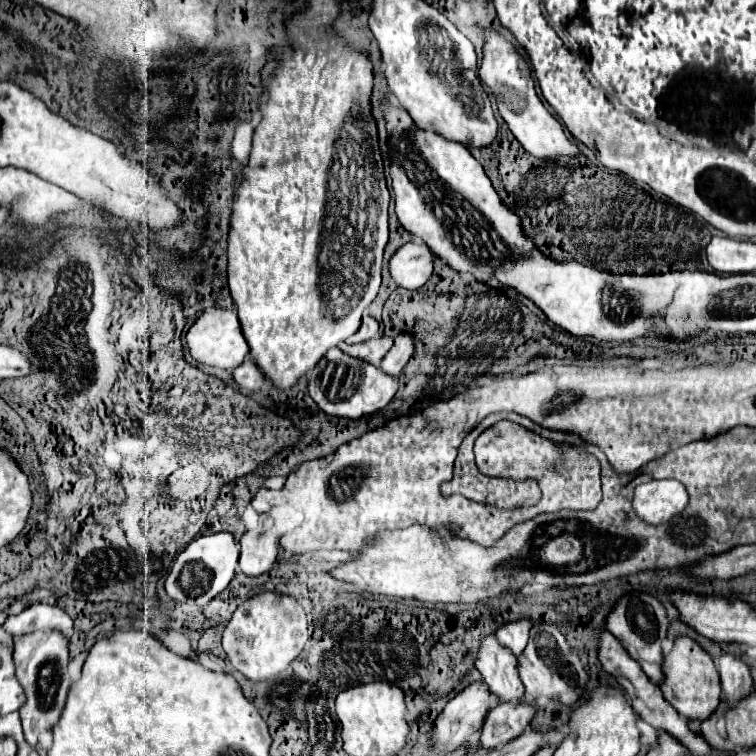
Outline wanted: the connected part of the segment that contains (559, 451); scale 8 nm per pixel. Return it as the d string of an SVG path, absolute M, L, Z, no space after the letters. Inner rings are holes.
M498 421L480 433L474 455L480 461L480 471L492 477L537 479L540 489L542 483L564 483L564 477L580 477L580 491L600 491L600 463L583 446L550 443L514 421Z

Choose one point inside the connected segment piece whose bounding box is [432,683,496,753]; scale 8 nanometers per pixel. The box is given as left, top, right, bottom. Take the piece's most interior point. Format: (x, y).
(463, 716)

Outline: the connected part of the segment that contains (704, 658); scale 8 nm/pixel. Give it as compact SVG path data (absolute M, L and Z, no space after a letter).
M680 637L674 643L674 649L664 655L664 675L666 681L662 685L664 699L686 719L710 719L720 703L720 677L714 667L712 657L698 647L688 637Z

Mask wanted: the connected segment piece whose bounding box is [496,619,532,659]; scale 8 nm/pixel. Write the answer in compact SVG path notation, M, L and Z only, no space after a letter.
M524 619L524 621L514 621L514 623L508 623L508 625L500 627L500 629L496 631L496 637L498 637L498 641L500 641L504 647L508 647L508 649L514 653L514 657L518 659L518 655L522 655L522 651L524 651L524 645L528 643L530 627L532 627L532 623L530 623L528 619Z

